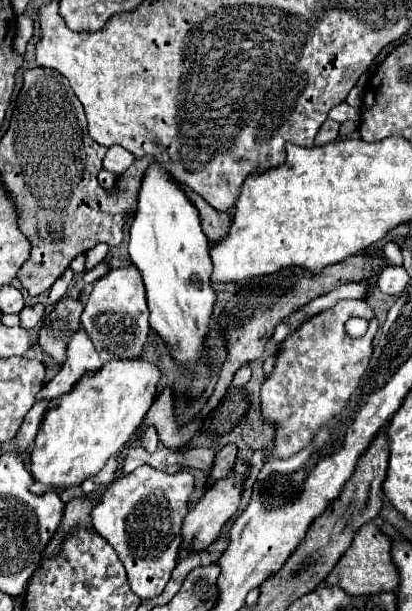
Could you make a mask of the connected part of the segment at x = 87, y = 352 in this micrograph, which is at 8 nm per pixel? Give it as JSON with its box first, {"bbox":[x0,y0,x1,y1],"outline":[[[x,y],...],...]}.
{"bbox":[37,328,103,400],"outline":[[[79,328],[69,340],[65,364],[61,366],[57,376],[41,388],[37,400],[53,400],[69,392],[81,376],[85,376],[87,372],[95,372],[97,368],[101,368],[101,364],[103,362],[99,360],[91,338],[87,336],[87,332],[83,332],[83,328]]]}

